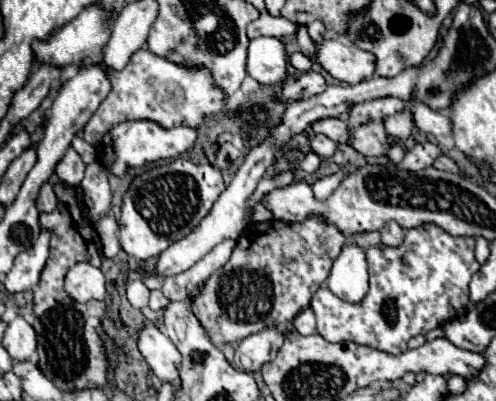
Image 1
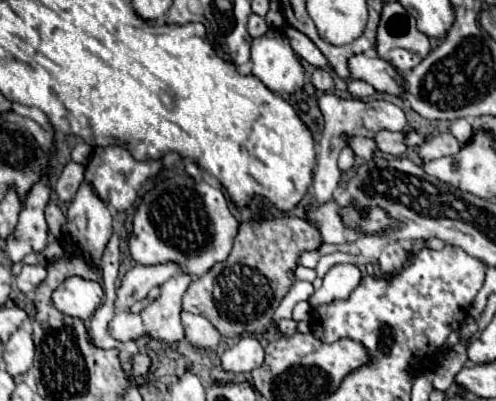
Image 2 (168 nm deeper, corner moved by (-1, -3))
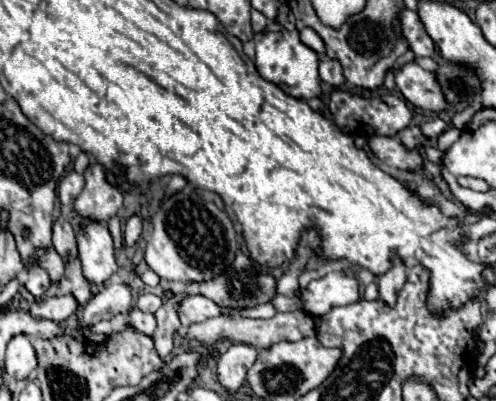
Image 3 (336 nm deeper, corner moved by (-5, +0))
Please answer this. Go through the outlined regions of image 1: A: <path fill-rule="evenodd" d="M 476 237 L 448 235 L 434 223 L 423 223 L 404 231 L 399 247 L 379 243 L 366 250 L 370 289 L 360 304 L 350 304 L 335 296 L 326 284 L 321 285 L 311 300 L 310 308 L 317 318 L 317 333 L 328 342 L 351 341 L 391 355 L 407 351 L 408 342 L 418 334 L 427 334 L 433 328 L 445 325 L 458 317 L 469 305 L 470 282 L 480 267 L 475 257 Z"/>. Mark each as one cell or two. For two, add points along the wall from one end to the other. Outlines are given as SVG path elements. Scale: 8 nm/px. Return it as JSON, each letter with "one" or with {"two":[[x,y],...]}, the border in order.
{"A":"one"}

